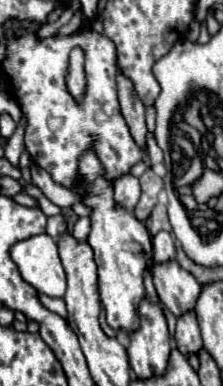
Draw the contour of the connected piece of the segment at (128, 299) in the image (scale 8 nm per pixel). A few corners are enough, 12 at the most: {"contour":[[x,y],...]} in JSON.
{"contour":[[93,149],[73,193],[91,209],[99,299],[107,323],[131,333],[145,297],[147,227],[113,195]]}

